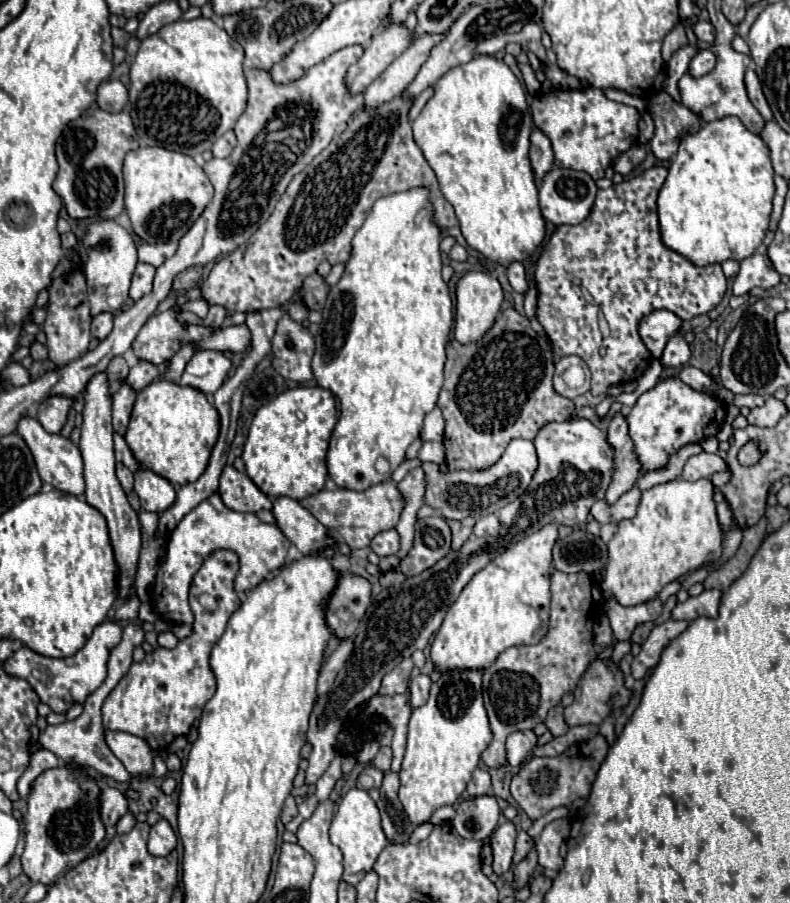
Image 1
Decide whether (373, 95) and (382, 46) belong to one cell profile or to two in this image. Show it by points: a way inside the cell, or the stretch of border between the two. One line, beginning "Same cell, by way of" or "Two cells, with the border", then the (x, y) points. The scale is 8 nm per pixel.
Two cells, with the border (363, 93), (408, 46), (411, 46), (411, 43)

